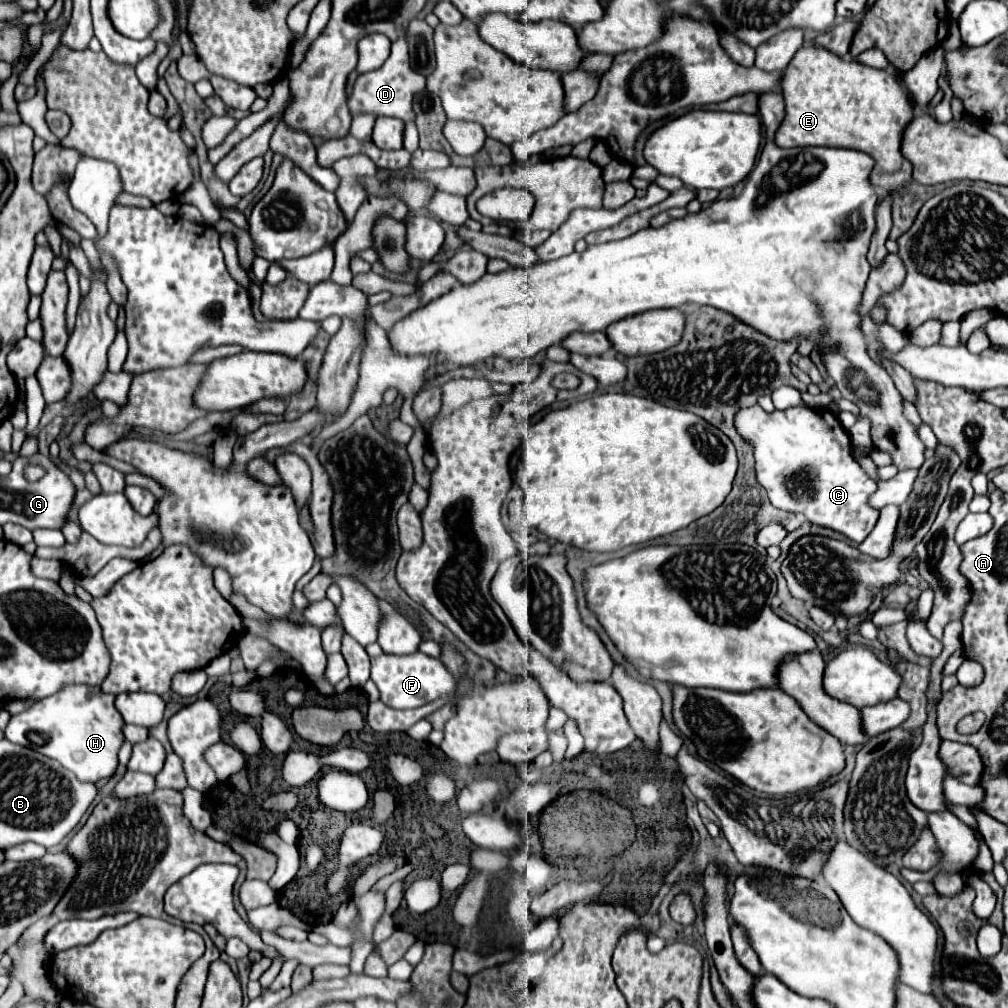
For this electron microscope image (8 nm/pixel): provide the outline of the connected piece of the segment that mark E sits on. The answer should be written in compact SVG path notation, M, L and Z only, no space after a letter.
M805 44L791 58L789 66L781 76L781 96L785 102L785 118L775 132L775 144L779 148L793 146L833 146L851 148L875 158L875 168L871 172L871 182L885 192L899 192L911 180L911 164L901 154L901 134L907 122L913 118L913 104L909 94L897 84L895 76L887 70L869 68L851 58L841 58L831 54L821 46Z

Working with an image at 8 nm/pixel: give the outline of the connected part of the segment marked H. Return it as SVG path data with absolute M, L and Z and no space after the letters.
M69 684L57 694L33 702L25 712L11 716L5 738L61 762L85 782L97 782L117 768L117 752L125 742L123 726L125 722L115 708L115 694L103 692L101 686Z

